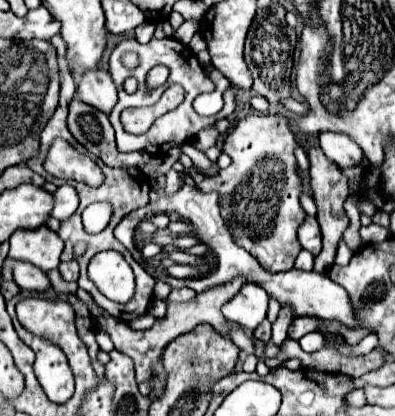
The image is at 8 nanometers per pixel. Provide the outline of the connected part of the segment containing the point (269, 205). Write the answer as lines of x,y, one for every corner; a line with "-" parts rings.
251,114
237,122
235,130
227,136
223,152
233,158
233,164
225,170
219,170
215,176
203,176
197,170
191,170
191,176
201,192
217,190
221,194
221,216
231,230
235,242
243,246
251,256
259,260
259,264
269,272
283,272
291,270
293,262
301,250
301,244
297,242
297,228
305,220
305,210
299,204
299,194
303,190
301,178
297,174
297,162
295,162
295,136
285,120
285,116
265,116
265,114

